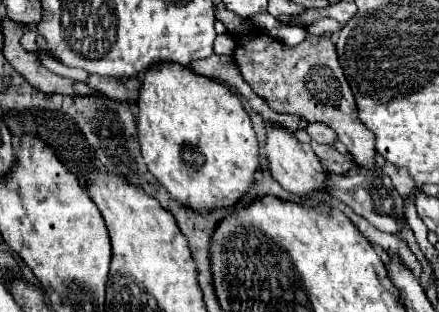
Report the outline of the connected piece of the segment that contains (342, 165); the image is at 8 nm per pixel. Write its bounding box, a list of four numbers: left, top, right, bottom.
[293,131,353,173]

